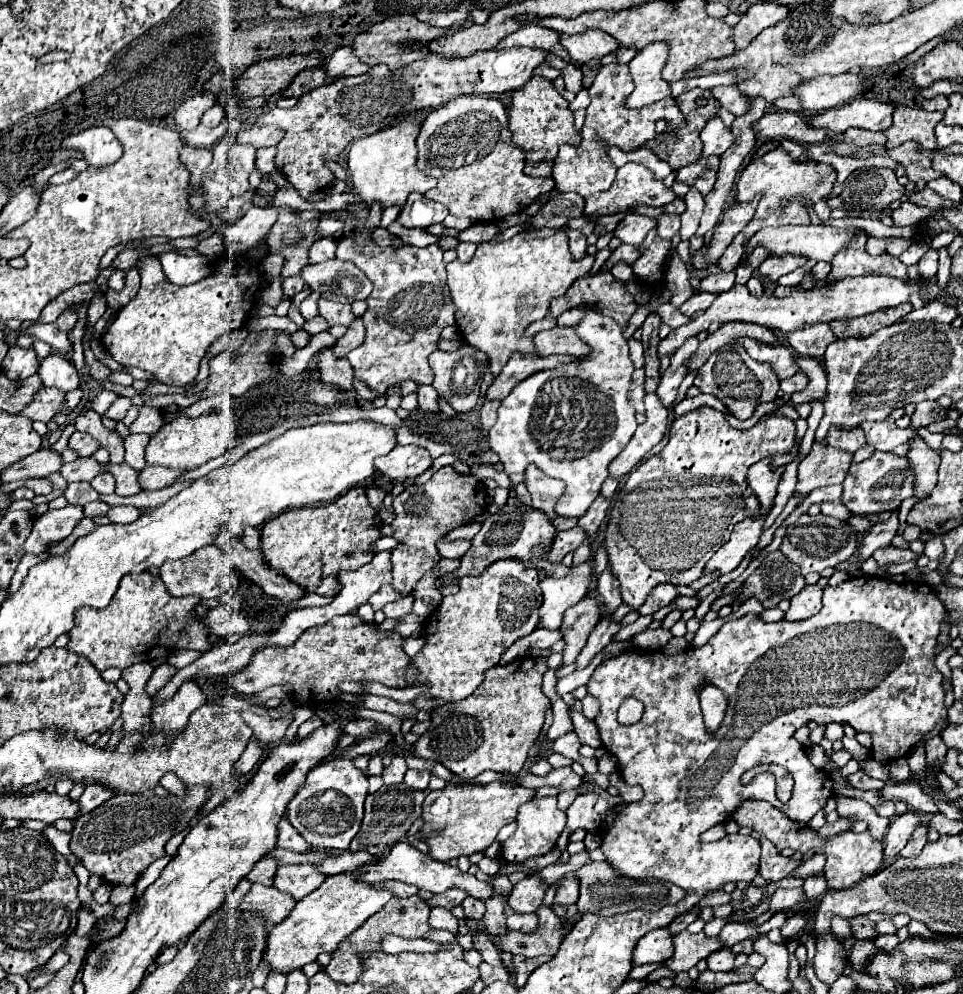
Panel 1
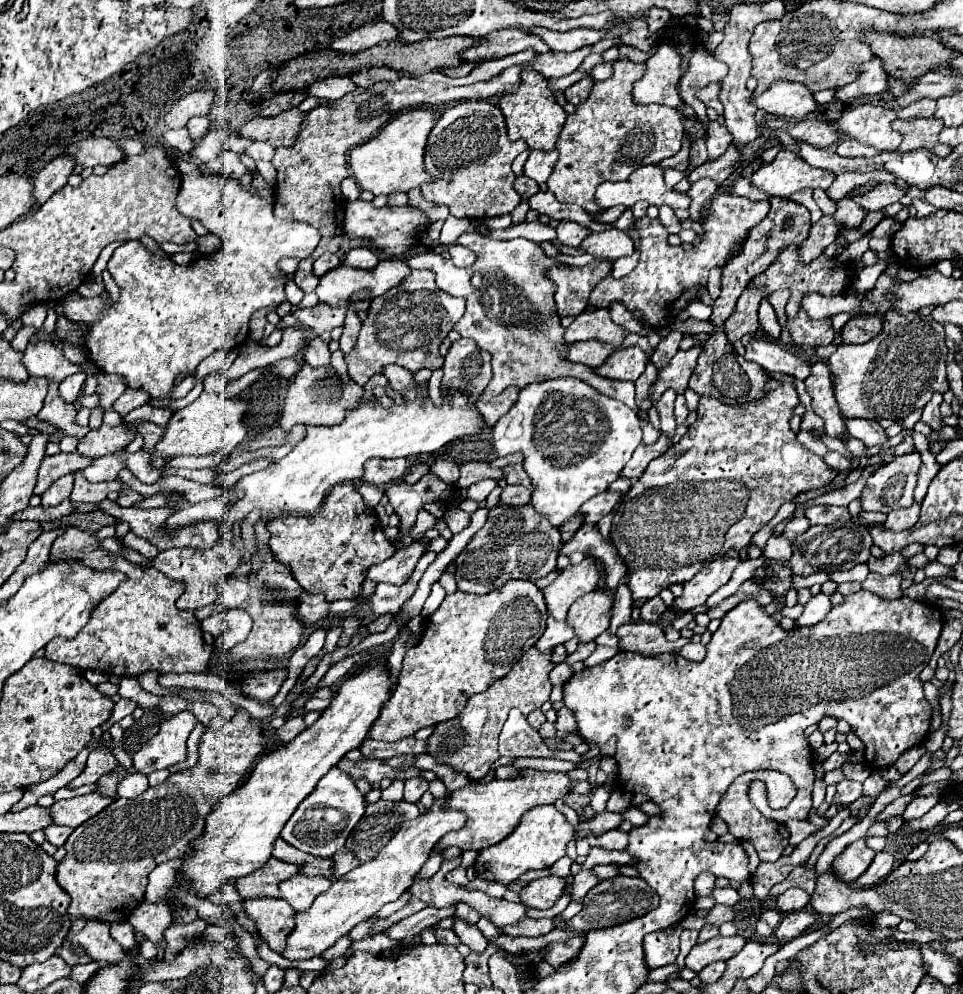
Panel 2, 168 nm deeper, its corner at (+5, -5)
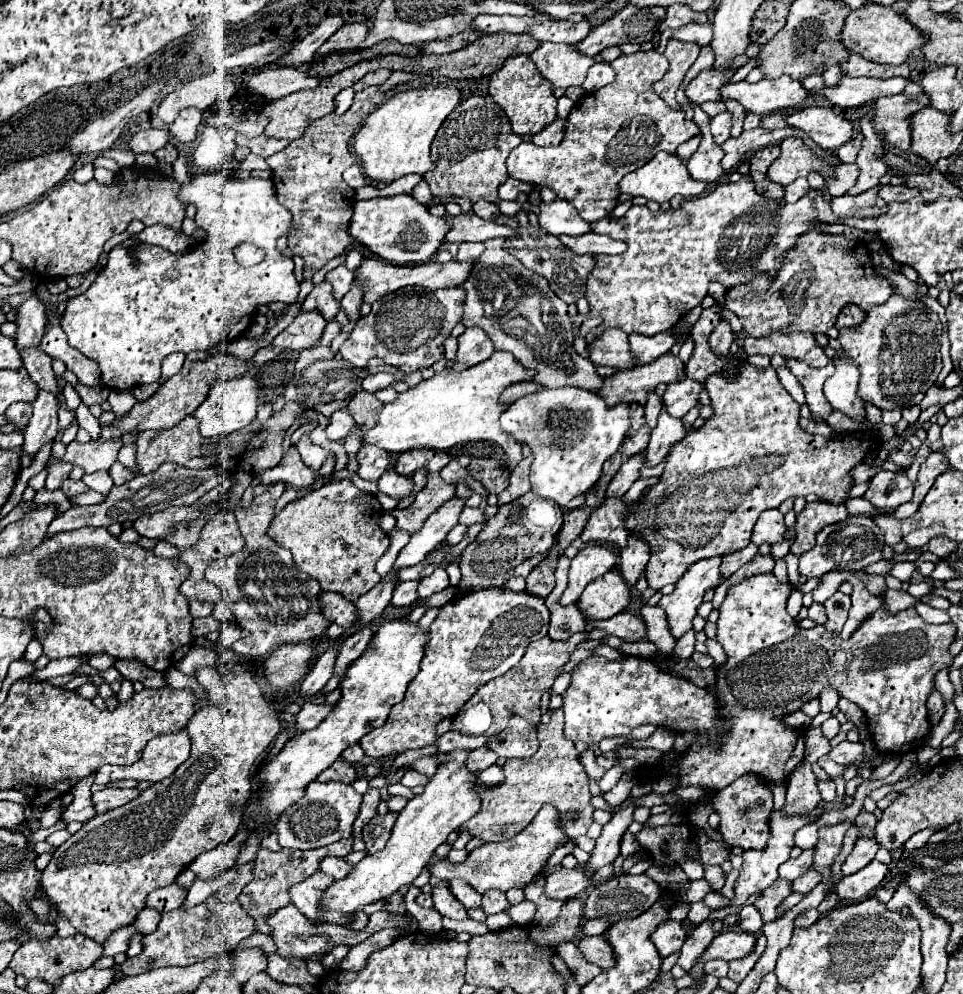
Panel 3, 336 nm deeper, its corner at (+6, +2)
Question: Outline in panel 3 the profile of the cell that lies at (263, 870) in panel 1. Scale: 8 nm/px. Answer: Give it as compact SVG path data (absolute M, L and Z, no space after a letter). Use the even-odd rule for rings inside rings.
M339 840L337 844L331 844L329 848L319 848L319 850L309 850L309 852L297 852L297 850L281 850L281 852L271 852L271 850L265 850L261 848L255 858L251 860L253 862L253 878L249 884L245 884L245 888L241 890L239 894L239 902L243 906L243 910L255 918L255 924L257 924L257 930L263 932L263 934L271 934L271 930L267 928L267 922L265 922L265 916L285 904L289 904L289 888L301 880L305 880L307 876L311 876L313 872L317 872L319 868L319 860L325 858L325 856L347 856L347 852L353 850L353 840Z

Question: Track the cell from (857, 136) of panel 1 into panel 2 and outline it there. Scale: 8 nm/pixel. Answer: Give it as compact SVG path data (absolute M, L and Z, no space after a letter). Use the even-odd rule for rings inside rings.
M844 139L838 143L836 153L842 157L874 157L874 155L878 155L878 149L874 149L870 145L862 145L856 139Z

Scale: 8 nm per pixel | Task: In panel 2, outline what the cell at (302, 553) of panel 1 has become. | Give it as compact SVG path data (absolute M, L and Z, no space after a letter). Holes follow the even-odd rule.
M342 483L326 495L326 503L318 509L316 515L284 515L278 519L272 519L268 523L270 537L270 549L274 553L274 559L290 565L294 579L308 591L308 593L322 593L326 601L338 601L338 599L354 599L362 591L362 581L366 579L366 569L370 565L386 561L390 555L394 555L396 547L386 539L382 523L372 507L368 507L362 499L362 495L356 491L354 485Z

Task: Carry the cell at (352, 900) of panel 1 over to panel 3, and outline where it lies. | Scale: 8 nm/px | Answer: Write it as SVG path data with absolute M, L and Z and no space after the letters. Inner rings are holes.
M453 750L453 758L455 760L441 764L423 794L409 800L399 812L387 846L377 854L367 854L343 880L335 880L329 888L325 888L319 908L325 912L337 910L341 914L353 914L363 910L367 904L395 894L401 886L411 884L421 874L435 848L443 844L453 830L477 814L481 800L475 792L475 776L465 768L467 750Z

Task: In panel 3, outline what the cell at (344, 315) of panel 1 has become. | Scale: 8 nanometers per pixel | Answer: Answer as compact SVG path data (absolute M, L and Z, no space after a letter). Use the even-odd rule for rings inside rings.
M321 282L313 288L313 292L305 298L303 306L301 306L303 312L319 312L327 322L329 320L335 320L337 312L341 310L339 302L335 300L333 296L333 290L331 290L331 284L329 282Z

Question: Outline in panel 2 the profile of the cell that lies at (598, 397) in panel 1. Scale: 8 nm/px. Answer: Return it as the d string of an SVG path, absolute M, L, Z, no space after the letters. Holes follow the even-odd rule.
M552 379L544 383L532 383L520 391L516 405L492 427L492 435L498 457L508 453L524 455L524 469L530 475L534 487L530 503L538 507L538 511L542 511L542 515L554 527L570 521L580 511L584 501L606 491L608 485L620 477L622 467L630 461L634 449L642 441L642 429L636 411L616 399L600 395L580 379Z

